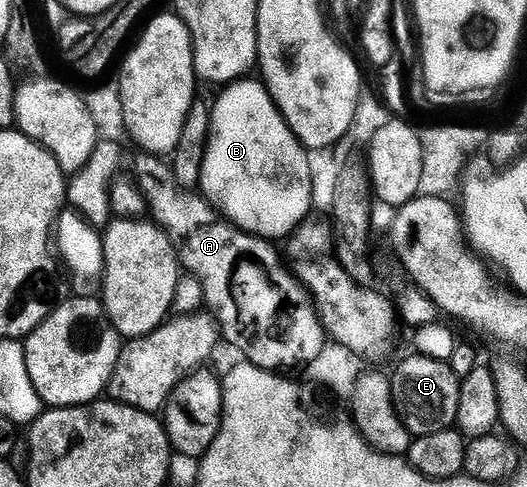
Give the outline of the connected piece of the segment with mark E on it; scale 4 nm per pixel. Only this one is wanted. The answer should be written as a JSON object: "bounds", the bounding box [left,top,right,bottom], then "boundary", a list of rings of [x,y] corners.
{"bounds":[390,356,462,436],"boundary":[[[421,356],[406,358],[390,378],[394,407],[400,420],[411,435],[421,436],[432,432],[444,432],[457,423],[462,383],[449,362]]]}

